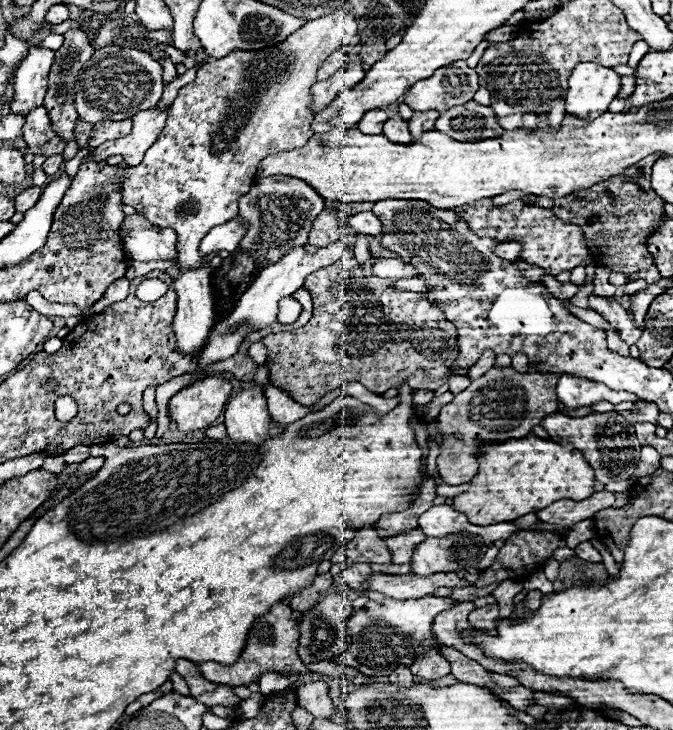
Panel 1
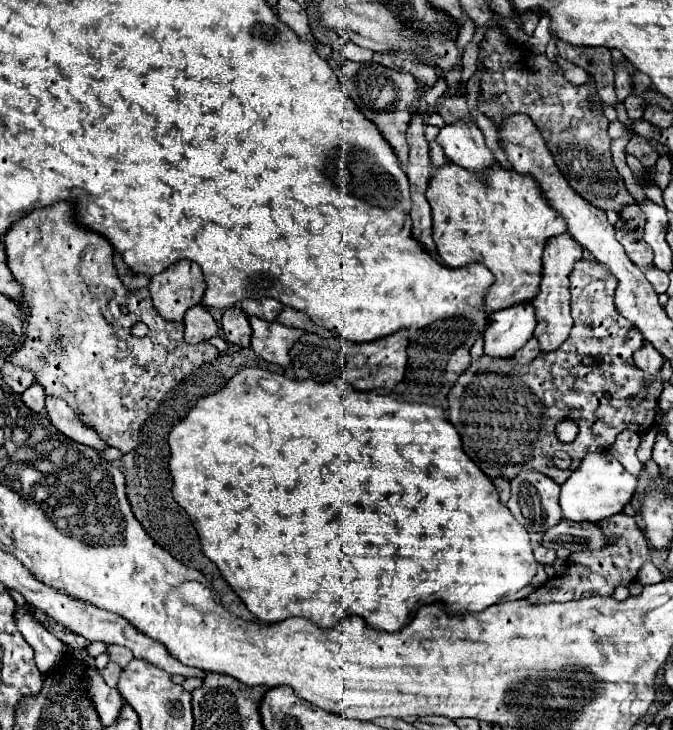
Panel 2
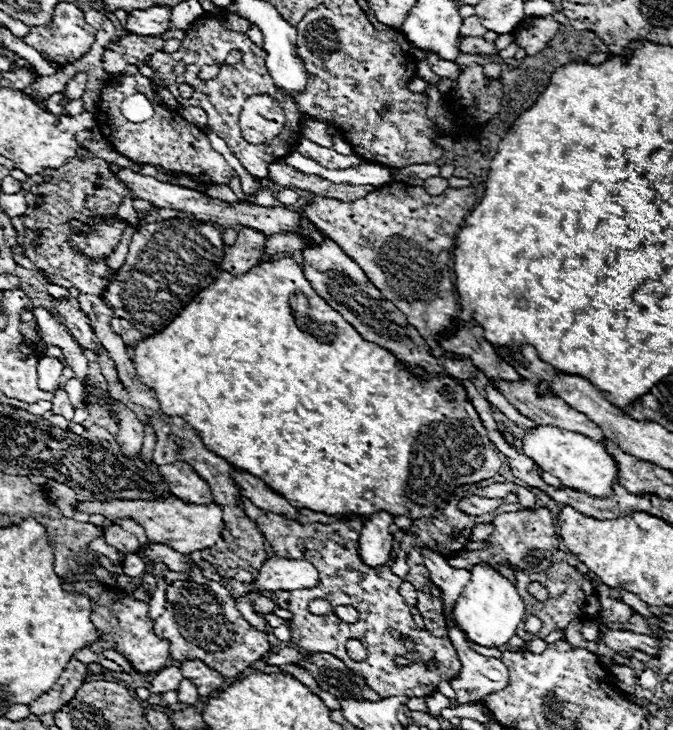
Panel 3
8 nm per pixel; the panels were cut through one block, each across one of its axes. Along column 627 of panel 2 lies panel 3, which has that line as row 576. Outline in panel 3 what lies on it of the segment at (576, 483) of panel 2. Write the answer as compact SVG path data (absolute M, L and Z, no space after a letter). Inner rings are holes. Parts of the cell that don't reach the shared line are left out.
M476 564L468 568L472 578L464 586L460 598L454 606L454 620L466 632L466 636L480 644L480 646L500 646L506 644L514 634L518 624L524 620L524 600L520 598L516 586L504 578L494 566L490 564Z

